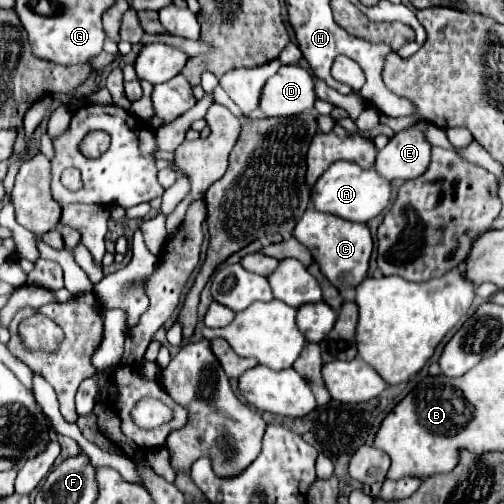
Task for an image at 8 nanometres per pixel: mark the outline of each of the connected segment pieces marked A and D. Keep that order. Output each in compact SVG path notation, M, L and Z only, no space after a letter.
M334 162L324 174L322 178L316 182L314 190L312 190L312 202L314 208L320 212L328 212L346 220L354 220L354 222L368 222L372 218L376 218L380 212L386 210L386 206L390 204L392 198L392 182L382 178L378 172L370 170L362 170L362 166L354 164L354 162Z
M286 64L266 82L260 110L264 116L294 116L312 110L314 102L314 76L298 64Z

